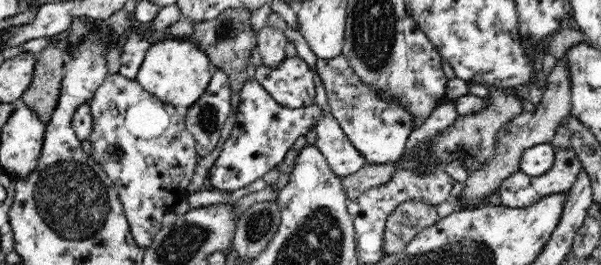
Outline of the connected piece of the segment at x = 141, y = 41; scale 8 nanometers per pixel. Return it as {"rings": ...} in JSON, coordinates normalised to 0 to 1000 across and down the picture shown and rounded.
{"rings":[[[220,117],[216,136],[206,151],[206,174],[203,174],[203,196],[200,196],[198,279],[223,306],[251,166],[236,121]]]}

